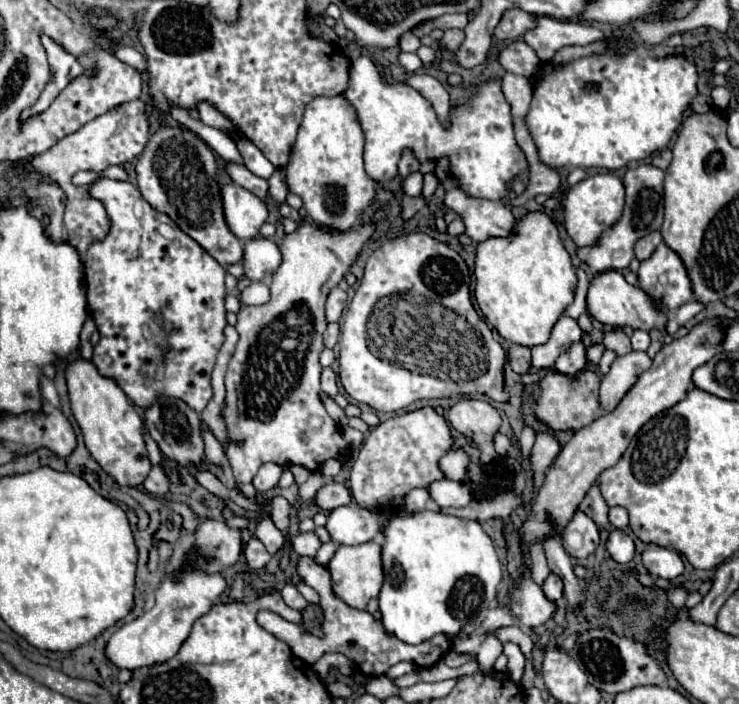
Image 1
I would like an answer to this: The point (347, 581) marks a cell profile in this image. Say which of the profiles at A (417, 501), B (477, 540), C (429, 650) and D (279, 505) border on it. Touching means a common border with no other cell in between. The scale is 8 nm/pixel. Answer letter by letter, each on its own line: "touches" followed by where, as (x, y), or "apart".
A: apart
B: touches (382, 570)
C: touches (338, 594)
D: apart

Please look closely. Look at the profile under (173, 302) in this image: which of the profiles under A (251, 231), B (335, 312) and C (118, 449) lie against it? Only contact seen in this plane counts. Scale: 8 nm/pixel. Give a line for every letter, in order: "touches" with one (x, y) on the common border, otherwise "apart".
A: apart
B: apart
C: touches (117, 385)

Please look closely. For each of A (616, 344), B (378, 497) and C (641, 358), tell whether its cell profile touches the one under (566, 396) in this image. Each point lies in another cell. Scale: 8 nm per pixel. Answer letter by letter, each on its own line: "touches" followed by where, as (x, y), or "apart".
A: apart
B: apart
C: touches (598, 395)

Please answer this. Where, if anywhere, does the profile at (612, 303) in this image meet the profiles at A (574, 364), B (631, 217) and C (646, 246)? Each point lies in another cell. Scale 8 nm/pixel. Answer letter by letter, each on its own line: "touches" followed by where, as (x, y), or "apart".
A: apart
B: touches (607, 270)
C: apart

